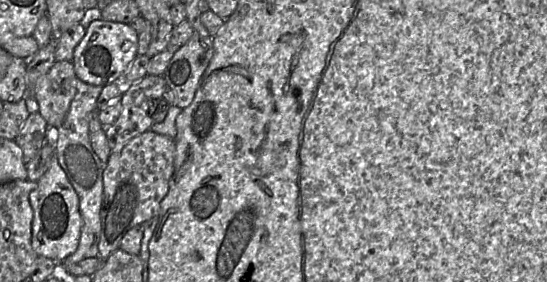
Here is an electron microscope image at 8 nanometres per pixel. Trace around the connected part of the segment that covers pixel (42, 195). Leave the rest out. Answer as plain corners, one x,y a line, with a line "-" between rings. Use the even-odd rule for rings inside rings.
55,149
48,170
37,181
36,189
30,193
29,202
33,209
33,250
39,256
62,262
78,248
83,219
79,210
79,197
60,166

